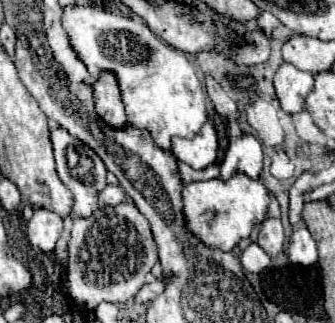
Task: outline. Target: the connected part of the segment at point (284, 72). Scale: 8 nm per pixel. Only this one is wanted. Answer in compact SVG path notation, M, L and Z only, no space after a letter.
M282 63L274 77L274 87L284 113L294 115L304 111L306 95L314 89L314 77L290 63Z

